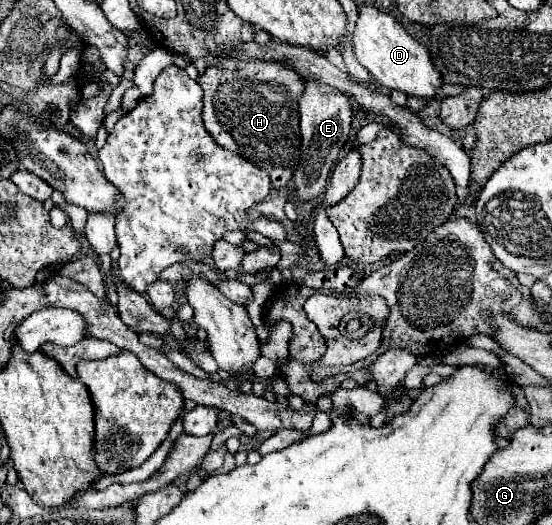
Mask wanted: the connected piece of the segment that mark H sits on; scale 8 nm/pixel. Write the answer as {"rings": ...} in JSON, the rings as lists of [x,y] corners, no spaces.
{"rings":[[[229,57],[219,65],[209,65],[197,83],[203,87],[203,119],[213,139],[257,163],[269,173],[271,187],[283,189],[301,159],[297,99],[305,91],[305,79],[287,61]]]}

